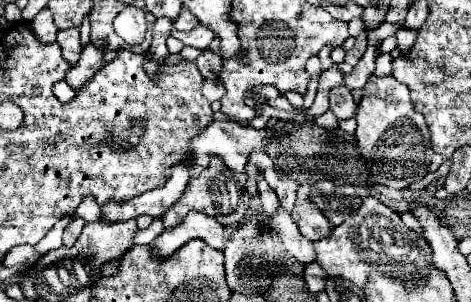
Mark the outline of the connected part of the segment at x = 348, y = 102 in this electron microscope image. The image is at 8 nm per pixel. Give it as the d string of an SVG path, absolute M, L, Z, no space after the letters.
M338 86L330 94L330 110L338 120L348 120L356 112L356 104L346 86Z

